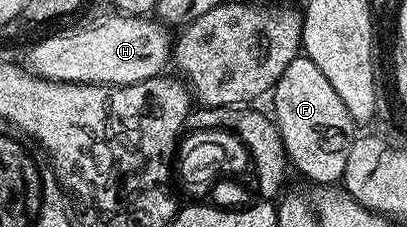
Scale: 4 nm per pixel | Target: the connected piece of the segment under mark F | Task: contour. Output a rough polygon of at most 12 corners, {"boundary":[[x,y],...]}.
{"boundary":[[304,54],[274,84],[287,161],[317,186],[348,166],[356,121]]}

